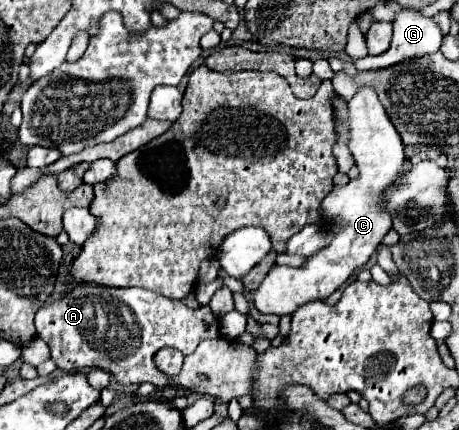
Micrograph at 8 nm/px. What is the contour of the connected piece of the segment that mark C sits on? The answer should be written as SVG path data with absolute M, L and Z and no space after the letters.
M373 86L357 88L355 96L347 100L347 126L349 126L349 142L347 148L355 158L355 166L359 168L359 176L349 180L345 186L335 186L321 202L321 222L339 224L333 232L329 246L321 248L313 256L305 260L303 266L273 266L267 278L261 282L257 290L247 290L240 281L229 276L222 268L218 277L223 279L223 286L227 286L233 293L245 294L253 298L255 306L263 314L291 314L297 306L323 300L331 292L335 292L357 266L363 266L371 254L379 248L383 236L391 230L393 220L391 212L385 206L385 190L393 186L401 174L401 166L405 162L403 144L389 122L385 108L381 106L377 92Z

